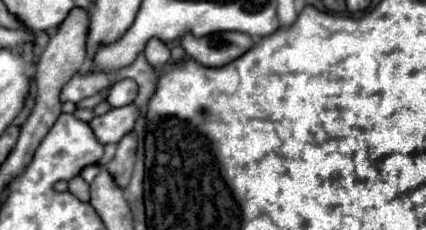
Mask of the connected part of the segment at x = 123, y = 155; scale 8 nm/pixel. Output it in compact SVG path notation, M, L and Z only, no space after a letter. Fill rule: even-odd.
M127 133L119 141L115 157L107 163L107 173L113 177L113 183L117 187L121 187L121 189L125 189L129 185L133 163L135 163L135 147L137 147L135 135L133 133Z

